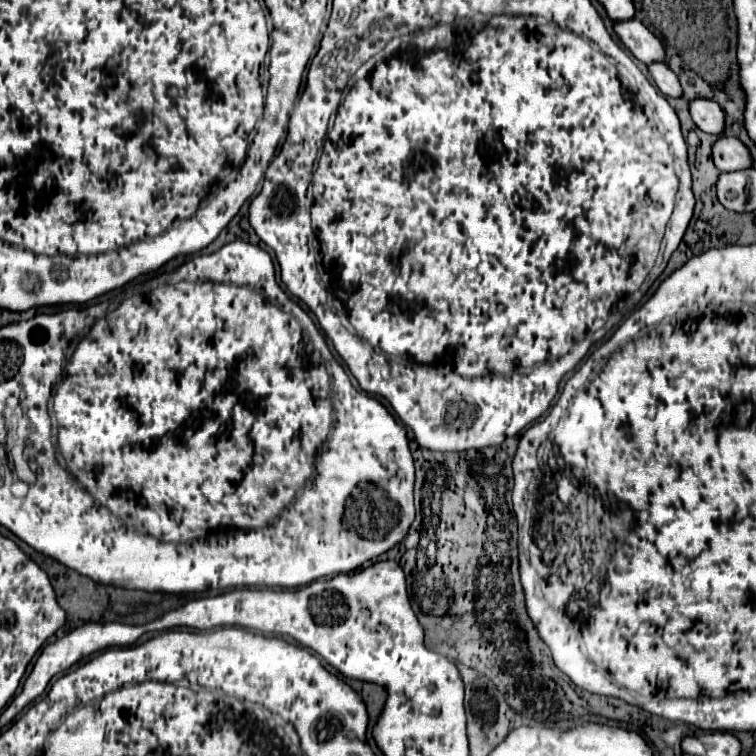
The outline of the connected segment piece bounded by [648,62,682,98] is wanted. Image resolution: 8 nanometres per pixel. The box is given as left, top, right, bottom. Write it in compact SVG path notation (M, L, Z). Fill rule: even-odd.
M648 64L648 72L650 76L654 78L658 90L666 96L680 96L682 94L682 88L680 88L680 82L678 82L678 76L666 66L666 64Z

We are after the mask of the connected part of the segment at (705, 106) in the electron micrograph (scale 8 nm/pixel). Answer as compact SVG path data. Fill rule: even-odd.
M694 98L688 104L690 116L694 120L694 124L708 134L720 134L724 130L724 112L722 108L710 100L710 98Z

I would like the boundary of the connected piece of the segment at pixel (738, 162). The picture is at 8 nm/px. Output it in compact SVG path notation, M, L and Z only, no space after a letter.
M720 136L714 142L712 158L714 158L714 164L720 172L732 172L732 170L742 170L742 168L752 166L748 148L738 138L732 138L732 136L730 138Z

